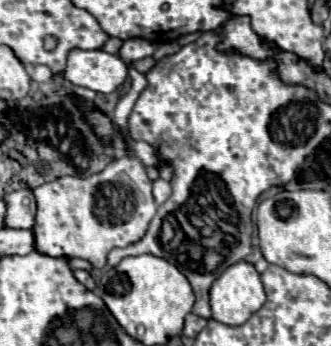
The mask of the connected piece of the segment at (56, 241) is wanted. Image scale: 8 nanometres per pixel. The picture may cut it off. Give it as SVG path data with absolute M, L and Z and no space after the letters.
M130 66L130 78L132 78L132 88L116 104L112 118L120 136L124 138L126 154L122 158L112 160L102 172L94 176L86 178L64 176L32 190L38 204L36 224L34 224L34 242L38 252L54 258L60 256L82 258L88 260L94 268L104 268L106 256L112 248L134 244L146 234L146 228L154 218L158 204L154 202L152 182L146 176L146 168L132 152L132 140L128 134L128 116L148 82L146 76L134 70L132 66Z

